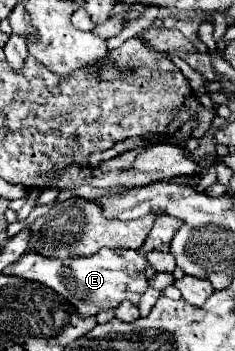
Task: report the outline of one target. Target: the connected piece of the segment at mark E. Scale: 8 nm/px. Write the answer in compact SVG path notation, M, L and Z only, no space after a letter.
M101 248L91 256L75 256L67 260L41 258L41 254L29 252L25 254L25 258L23 258L23 266L19 266L23 270L23 274L19 276L25 280L33 276L33 282L49 286L51 290L67 298L77 308L77 314L81 316L97 316L103 310L117 308L123 300L137 304L141 294L149 286L149 280L145 278L147 258L141 256L137 250L127 250L123 254L117 254L115 250Z

